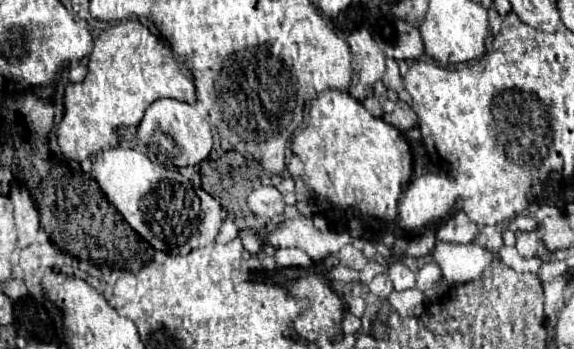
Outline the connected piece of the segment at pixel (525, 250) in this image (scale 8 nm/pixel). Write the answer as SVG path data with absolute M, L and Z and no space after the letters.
M518 232L516 234L516 250L520 256L524 258L530 258L536 254L536 246L540 244L538 240L538 234L536 232Z

